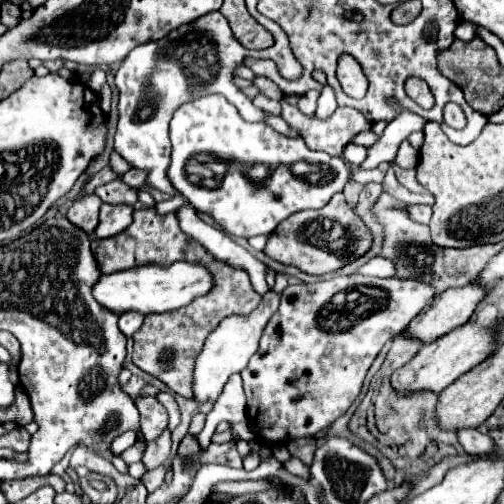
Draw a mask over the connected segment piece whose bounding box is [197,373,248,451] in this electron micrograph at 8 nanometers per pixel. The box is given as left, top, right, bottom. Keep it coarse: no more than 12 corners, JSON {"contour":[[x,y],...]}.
{"contour":[[239,373],[229,377],[197,436],[204,451],[217,425],[247,422]]}

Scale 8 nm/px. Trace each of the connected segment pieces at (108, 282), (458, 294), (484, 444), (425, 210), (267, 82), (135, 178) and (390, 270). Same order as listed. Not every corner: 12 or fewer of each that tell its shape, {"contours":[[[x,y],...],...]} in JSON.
{"contours":[[[187,261],[101,275],[99,305],[149,315],[189,305],[213,279]],[[487,289],[439,293],[403,337],[423,345],[465,325]],[[461,429],[459,443],[473,457],[495,453],[495,441]],[[409,205],[413,221],[428,225],[432,217],[429,205]],[[257,77],[253,83],[271,99],[283,97],[271,79]],[[131,169],[123,179],[129,187],[145,183],[145,173]],[[374,257],[357,273],[379,278],[394,276],[389,259]]]}

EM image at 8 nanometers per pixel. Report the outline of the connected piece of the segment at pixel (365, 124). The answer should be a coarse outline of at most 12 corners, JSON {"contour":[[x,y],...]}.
{"contour":[[281,99],[281,117],[311,149],[333,157],[371,123],[353,107],[329,119],[303,115]]}

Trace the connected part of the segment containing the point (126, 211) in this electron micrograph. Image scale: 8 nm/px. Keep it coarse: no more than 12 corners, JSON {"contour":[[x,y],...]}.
{"contour":[[101,205],[95,237],[107,239],[131,225],[131,205]]}

